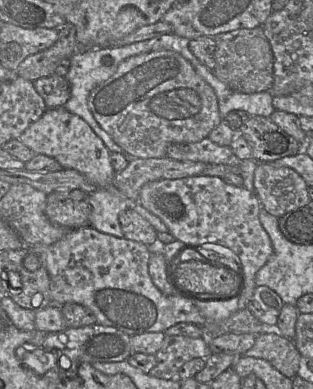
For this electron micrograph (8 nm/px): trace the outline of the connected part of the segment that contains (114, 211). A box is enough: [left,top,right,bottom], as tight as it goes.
[18,107,133,238]

